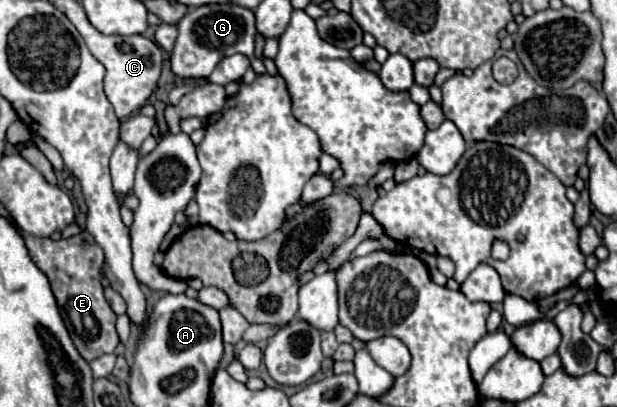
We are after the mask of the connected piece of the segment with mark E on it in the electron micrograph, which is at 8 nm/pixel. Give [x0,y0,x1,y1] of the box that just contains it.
[19,231,119,361]

